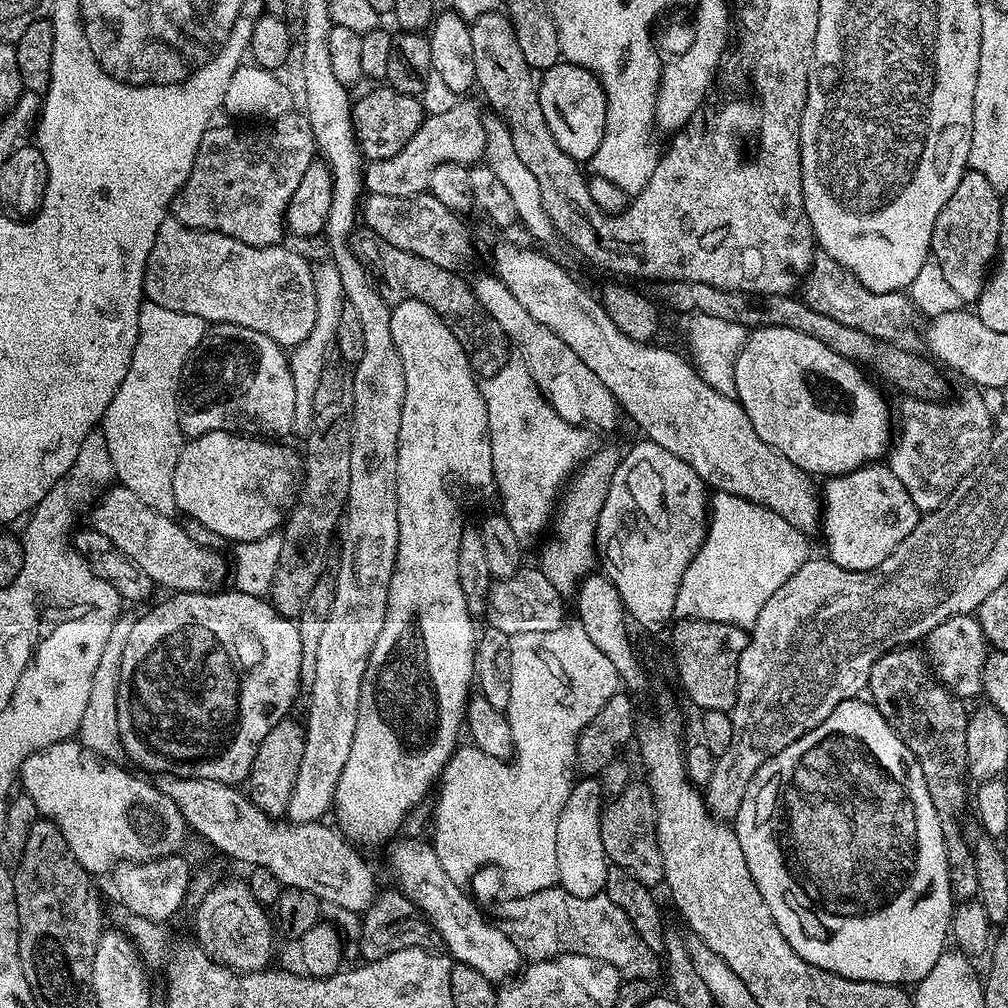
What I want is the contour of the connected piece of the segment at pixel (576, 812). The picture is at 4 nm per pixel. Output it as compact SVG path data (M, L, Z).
M580 778L573 783L566 806L562 806L562 814L558 814L558 884L575 896L594 896L604 891L609 862L602 846L600 813L605 803L606 793L599 779Z

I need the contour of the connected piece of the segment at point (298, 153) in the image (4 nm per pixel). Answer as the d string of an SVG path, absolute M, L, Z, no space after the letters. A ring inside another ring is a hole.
M303 114L280 116L276 120L261 123L259 126L261 128L209 127L208 131L204 133L202 142L198 146L198 155L196 155L196 161L190 170L190 178L186 178L186 182L180 188L180 193L172 199L170 212L175 219L180 220L183 224L191 228L207 228L214 232L226 234L230 238L238 238L238 242L246 242L246 246L254 246L255 248L271 248L283 241L280 239L286 236L286 217L288 215L290 198L294 198L294 190L298 190L298 182L302 182L302 174L306 174L306 170L318 156L316 139L312 133L312 127L307 116Z

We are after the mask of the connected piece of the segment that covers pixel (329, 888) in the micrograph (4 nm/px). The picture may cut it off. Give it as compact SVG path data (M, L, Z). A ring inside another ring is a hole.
M172 778L167 781L166 791L168 797L174 801L182 810L182 818L186 821L189 829L193 833L197 832L202 839L208 844L213 844L220 852L225 852L228 856L233 856L236 860L241 860L242 863L248 864L247 866L255 866L258 868L265 868L270 870L274 874L274 878L280 880L281 885L284 888L297 888L298 890L310 890L310 894L314 894L325 905L332 904L333 909L341 908L342 910L350 910L351 912L365 913L369 907L371 907L373 900L378 895L378 887L376 888L376 880L372 877L372 868L366 861L360 857L361 849L357 845L353 844L351 840L347 839L339 827L333 826L328 822L317 822L315 824L294 824L287 819L276 819L268 816L262 810L258 810L258 806L254 806L251 800L239 787L223 784L222 782L214 782L213 780L203 780L202 778Z

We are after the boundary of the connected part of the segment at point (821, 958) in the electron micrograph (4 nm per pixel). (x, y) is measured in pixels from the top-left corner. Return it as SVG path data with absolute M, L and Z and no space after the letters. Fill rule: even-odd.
M857 698L839 704L836 712L826 718L826 722L802 734L798 742L790 742L786 750L774 754L757 770L748 783L748 789L744 791L734 827L738 846L742 846L742 854L746 857L746 866L750 866L750 878L754 878L766 906L770 906L770 914L774 914L774 922L778 930L782 930L782 938L794 945L806 962L851 980L915 986L922 978L926 978L926 974L930 974L930 970L934 970L934 962L938 962L940 955L946 951L946 941L952 926L954 901L946 866L940 813L941 809L930 798L930 790L926 790L926 778L922 778L918 758L914 758L908 747L892 734L892 727L885 722L882 714L878 714L871 702Z

